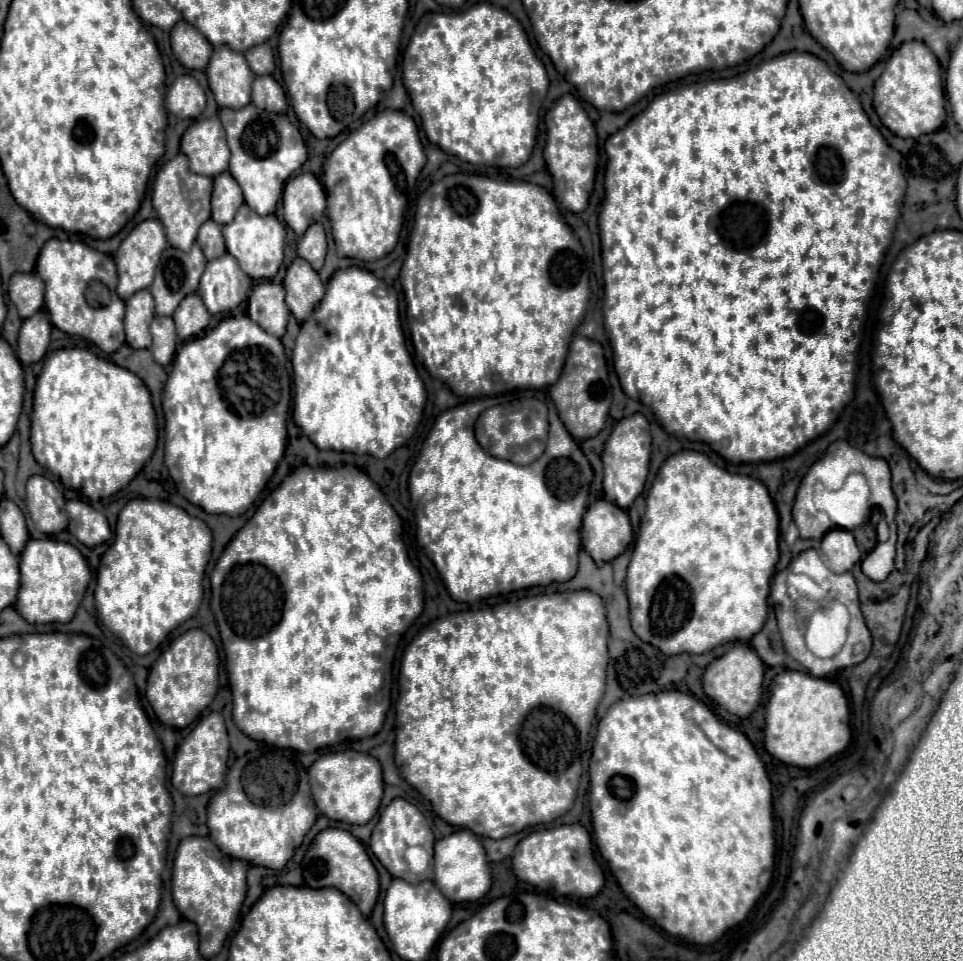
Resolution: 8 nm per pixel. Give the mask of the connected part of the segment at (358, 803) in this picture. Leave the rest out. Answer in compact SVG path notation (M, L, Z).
M352 749L330 753L314 761L308 769L308 775L316 807L328 819L344 821L350 825L366 825L376 815L382 801L384 783L380 763L372 755Z

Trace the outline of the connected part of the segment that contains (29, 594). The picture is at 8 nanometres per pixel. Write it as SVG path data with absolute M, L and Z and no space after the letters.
M30 539L20 555L20 591L16 611L28 623L68 623L90 581L90 567L82 553L64 541L56 539Z

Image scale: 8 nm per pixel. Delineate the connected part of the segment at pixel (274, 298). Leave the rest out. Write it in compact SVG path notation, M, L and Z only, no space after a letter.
M264 281L258 283L248 299L248 315L268 333L282 337L288 323L288 307L284 303L284 285Z

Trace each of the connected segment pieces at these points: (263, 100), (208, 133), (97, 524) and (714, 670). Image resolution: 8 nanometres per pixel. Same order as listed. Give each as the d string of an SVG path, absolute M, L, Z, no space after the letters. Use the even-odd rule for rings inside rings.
M270 75L256 77L252 87L252 103L274 113L284 113L288 109L284 89Z
M218 117L194 121L184 137L180 151L188 155L190 169L200 175L220 175L228 171L230 149L226 145L226 133Z
M68 501L66 515L70 521L68 531L86 547L96 547L100 543L106 543L112 535L108 519L84 501Z
M734 645L726 655L710 663L704 671L704 691L720 707L736 717L748 717L762 699L762 681L764 681L764 661L748 645Z

